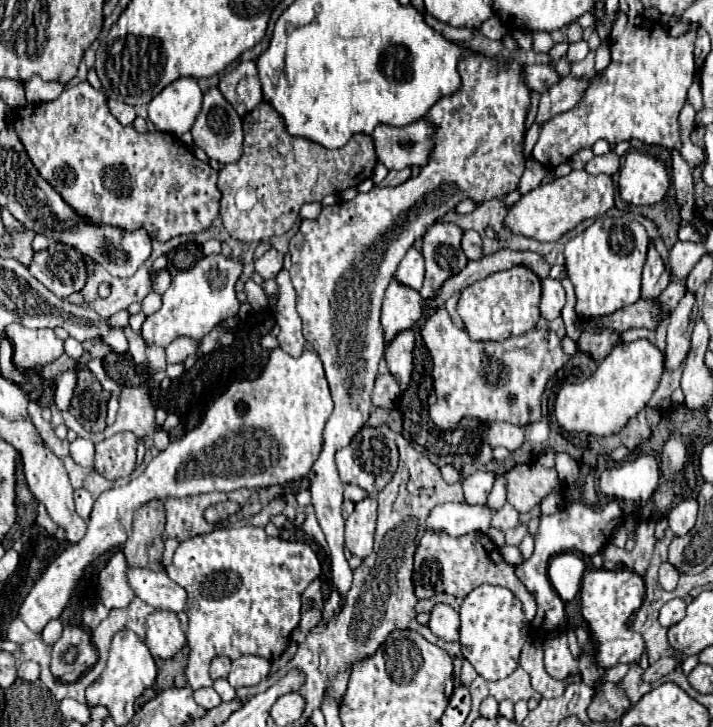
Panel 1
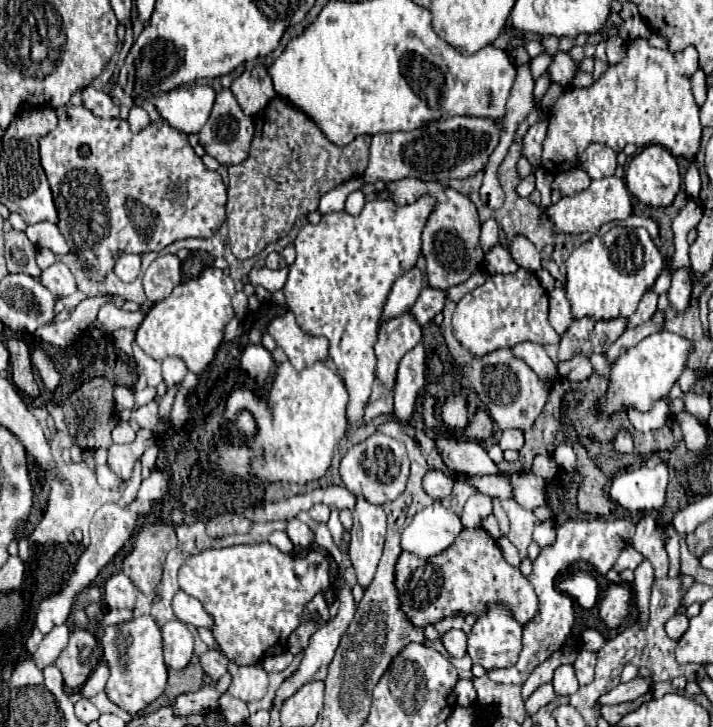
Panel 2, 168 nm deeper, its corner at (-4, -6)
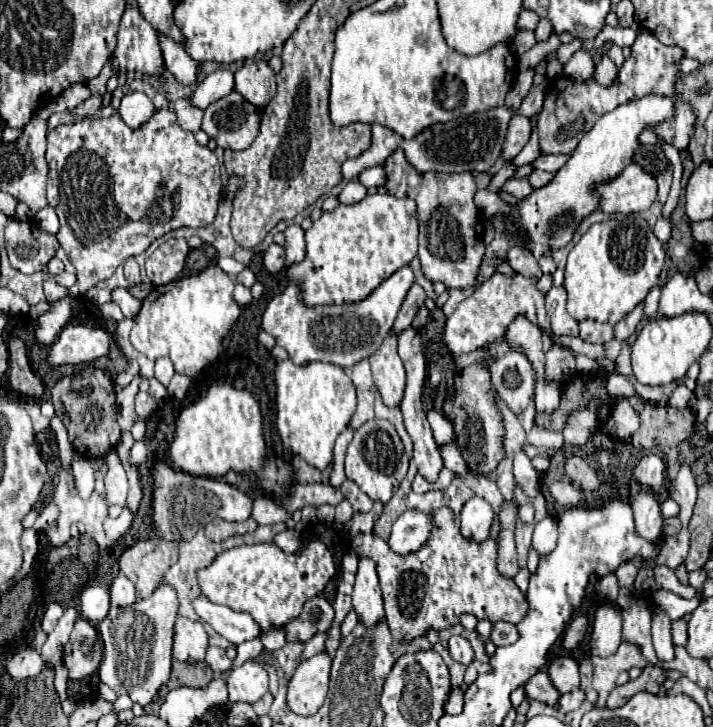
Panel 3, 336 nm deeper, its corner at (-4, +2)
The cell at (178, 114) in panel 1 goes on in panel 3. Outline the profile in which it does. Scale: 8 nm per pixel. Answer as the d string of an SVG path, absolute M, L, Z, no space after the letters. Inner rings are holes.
M217 70L217 72L209 74L203 82L199 82L197 90L191 96L191 102L195 106L199 106L201 110L205 110L209 104L231 94L233 88L235 88L233 72L231 70Z

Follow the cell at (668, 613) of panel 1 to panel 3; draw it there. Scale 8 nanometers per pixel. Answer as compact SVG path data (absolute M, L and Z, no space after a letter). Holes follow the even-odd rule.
M677 620L673 622L673 644L675 646L685 646L687 644L687 622L685 620Z

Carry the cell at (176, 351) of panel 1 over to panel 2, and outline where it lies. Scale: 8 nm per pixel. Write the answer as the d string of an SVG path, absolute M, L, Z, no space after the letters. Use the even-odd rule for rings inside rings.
M169 356L163 360L163 380L165 384L171 388L175 382L181 382L187 374L187 366L181 358L177 356Z

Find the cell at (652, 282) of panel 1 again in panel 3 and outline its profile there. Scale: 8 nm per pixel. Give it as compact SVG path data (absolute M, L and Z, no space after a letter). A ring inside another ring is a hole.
M639 304L635 310L631 310L623 320L619 320L619 322L613 326L615 338L617 338L617 340L627 340L627 338L635 332L637 324L641 322L641 318L643 318L643 304Z

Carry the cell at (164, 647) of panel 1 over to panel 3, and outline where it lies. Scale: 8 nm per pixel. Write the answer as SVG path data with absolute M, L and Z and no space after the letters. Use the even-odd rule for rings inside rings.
M179 616L173 642L173 658L181 662L201 662L207 652L207 632L201 622Z

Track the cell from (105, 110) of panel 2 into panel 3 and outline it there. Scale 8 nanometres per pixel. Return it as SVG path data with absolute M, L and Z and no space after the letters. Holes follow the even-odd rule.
M91 96L89 100L85 100L85 102L81 102L79 106L75 106L75 108L73 108L73 114L79 116L79 118L83 118L83 116L93 116L99 108L101 108L101 96Z

